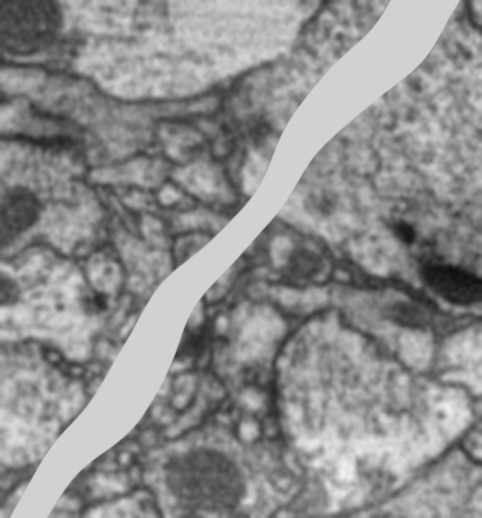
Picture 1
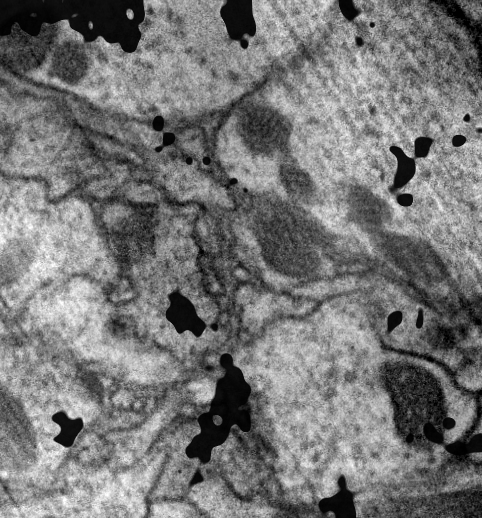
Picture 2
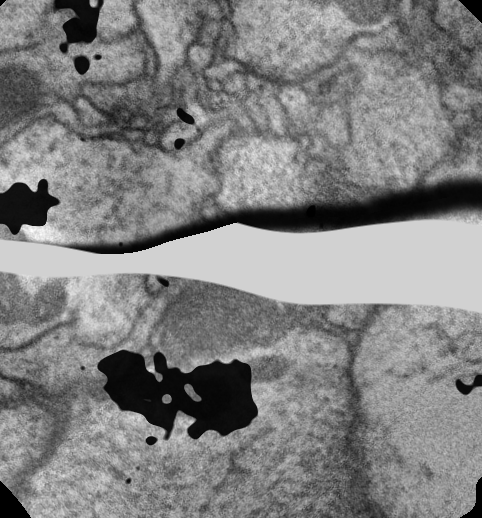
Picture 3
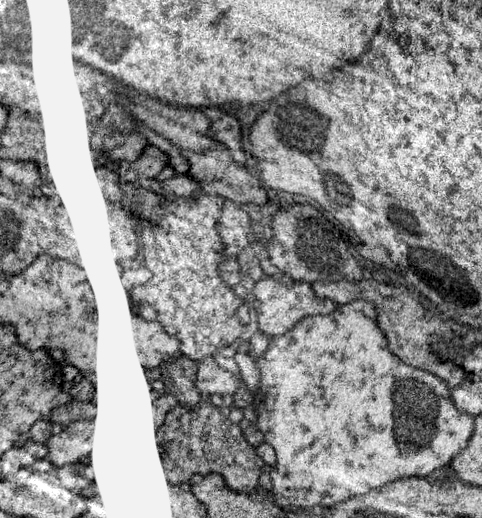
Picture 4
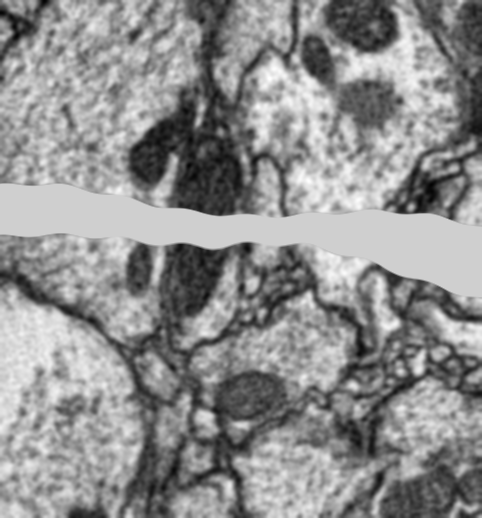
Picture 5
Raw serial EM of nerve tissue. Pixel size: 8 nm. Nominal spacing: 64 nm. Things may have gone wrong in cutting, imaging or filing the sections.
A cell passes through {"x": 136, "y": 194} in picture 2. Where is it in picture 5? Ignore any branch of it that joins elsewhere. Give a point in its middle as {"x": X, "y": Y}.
{"x": 207, "y": 427}

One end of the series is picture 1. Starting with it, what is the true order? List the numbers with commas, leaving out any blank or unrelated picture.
1, 4, 2, 3, 5

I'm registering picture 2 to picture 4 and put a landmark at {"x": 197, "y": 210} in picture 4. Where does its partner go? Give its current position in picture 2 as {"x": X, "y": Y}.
{"x": 177, "y": 220}

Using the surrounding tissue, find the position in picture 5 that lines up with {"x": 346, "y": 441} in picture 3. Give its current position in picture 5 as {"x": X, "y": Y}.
{"x": 22, "y": 274}

